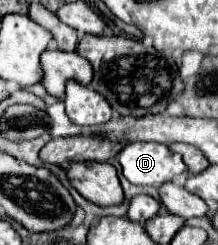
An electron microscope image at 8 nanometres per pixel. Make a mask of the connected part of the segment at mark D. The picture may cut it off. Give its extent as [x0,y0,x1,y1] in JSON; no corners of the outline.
[119,142,187,186]

